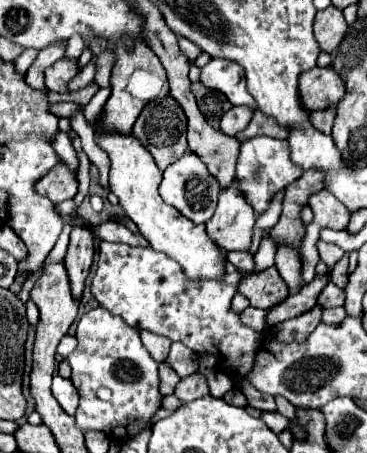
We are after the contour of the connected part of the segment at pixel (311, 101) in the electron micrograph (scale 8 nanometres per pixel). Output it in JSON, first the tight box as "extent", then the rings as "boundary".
{"extent":[300,67,344,111],"boundary":[[[314,67],[300,75],[300,99],[310,111],[324,111],[340,103],[344,95],[344,79],[336,75],[336,69]]]}

